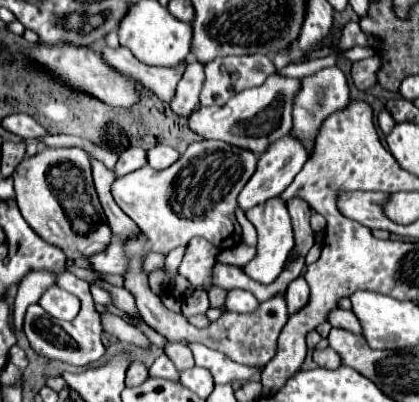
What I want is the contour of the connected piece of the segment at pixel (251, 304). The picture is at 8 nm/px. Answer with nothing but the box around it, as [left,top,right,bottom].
[225,289,259,313]

